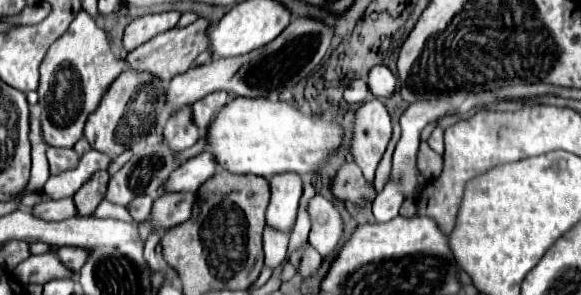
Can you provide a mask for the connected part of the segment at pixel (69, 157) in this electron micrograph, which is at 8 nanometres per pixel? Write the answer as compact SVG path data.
M47 148L47 160L49 160L49 172L51 176L57 176L61 172L67 172L67 170L73 170L81 156L73 150L73 148Z

